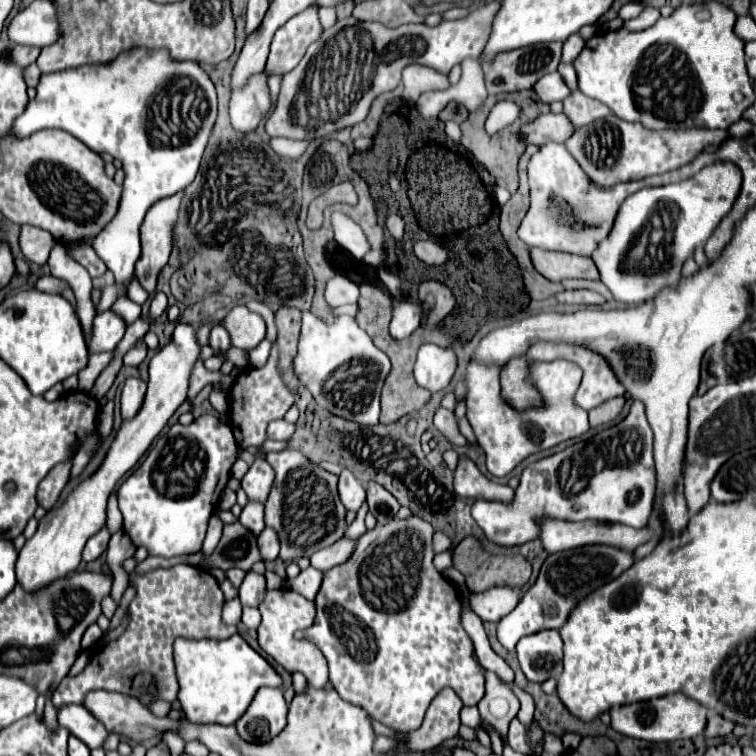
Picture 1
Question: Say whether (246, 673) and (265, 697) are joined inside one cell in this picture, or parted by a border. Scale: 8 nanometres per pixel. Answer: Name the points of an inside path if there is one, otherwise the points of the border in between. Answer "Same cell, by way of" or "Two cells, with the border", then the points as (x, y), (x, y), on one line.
Two cells, with the border (235, 724), (240, 719), (240, 716), (250, 707), (258, 688), (264, 686), (282, 687)

